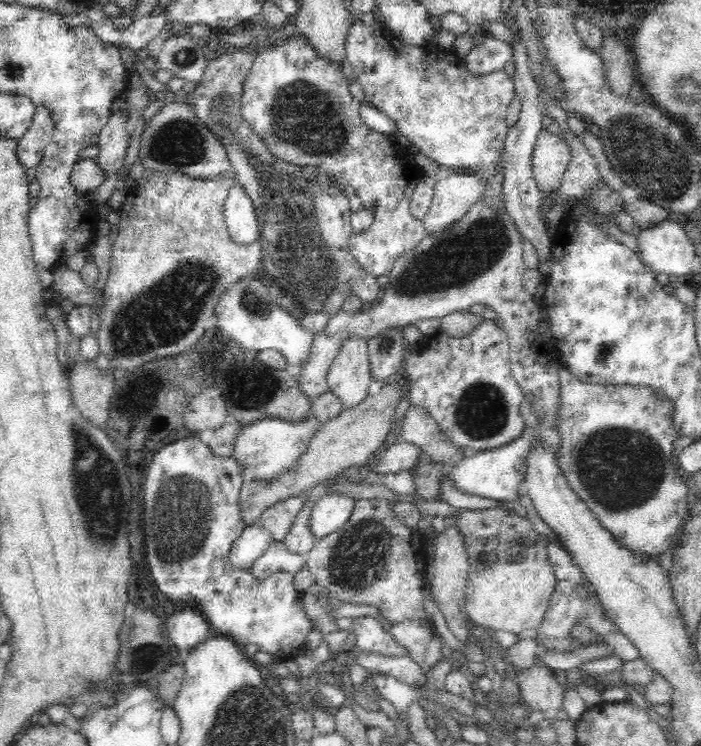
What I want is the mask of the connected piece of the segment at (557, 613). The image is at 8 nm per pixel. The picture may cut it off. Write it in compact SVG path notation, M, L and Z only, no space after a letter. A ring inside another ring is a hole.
M558 582L556 584L556 590L550 598L550 608L540 624L540 628L534 632L534 636L538 638L538 644L540 648L546 648L546 650L558 650L558 652L570 652L570 650L578 650L578 648L584 648L588 644L580 644L578 640L572 640L570 632L574 628L574 624L578 622L584 622L584 626L592 632L596 632L598 636L594 636L594 640L590 644L606 644L612 648L614 656L616 658L622 658L624 662L632 662L632 660L638 660L640 658L640 652L638 648L628 640L628 636L624 636L616 624L606 616L596 592L592 586L588 584L570 584L570 582Z

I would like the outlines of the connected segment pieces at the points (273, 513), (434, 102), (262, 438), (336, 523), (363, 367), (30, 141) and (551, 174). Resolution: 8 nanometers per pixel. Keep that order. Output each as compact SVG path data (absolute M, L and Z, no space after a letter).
M306 496L282 500L282 502L274 504L272 508L268 508L258 518L258 524L262 528L266 528L266 532L270 532L274 542L284 542L286 536L292 532L292 524L294 524L296 516L302 512L304 504L306 504Z
M354 20L346 34L346 62L352 66L352 72L364 90L366 102L370 102L396 124L400 130L400 140L404 144L418 146L420 154L438 164L454 170L466 170L478 178L484 178L486 184L494 182L510 132L506 126L506 112L516 94L514 80L508 78L506 70L492 72L488 76L474 76L466 72L464 58L458 58L454 50L444 50L438 46L432 48L430 44L420 48L410 46L390 28L376 26L370 20Z
M312 412L312 416L304 422L282 422L282 420L262 420L252 426L242 426L238 442L234 446L234 460L238 460L246 468L246 482L252 480L276 480L284 472L294 470L300 456L306 452L312 436L322 428Z
M328 494L320 498L310 514L310 532L318 540L338 532L352 516L356 500L342 494Z
M348 336L328 372L330 394L342 402L342 410L352 410L370 396L370 384L368 340Z
M38 106L36 114L34 114L34 122L28 128L28 132L18 140L18 150L16 156L20 160L20 164L26 164L26 168L38 168L46 146L52 142L52 136L56 132L54 120L52 120L52 112L48 106Z
M542 128L532 154L532 174L542 192L556 192L570 164L572 150L562 136L554 136Z

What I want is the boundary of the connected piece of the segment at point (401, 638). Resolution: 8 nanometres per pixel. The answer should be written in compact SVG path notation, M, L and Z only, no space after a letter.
M404 620L394 626L388 624L388 632L394 636L398 646L406 648L406 656L420 666L424 676L436 662L442 660L442 638L428 622Z

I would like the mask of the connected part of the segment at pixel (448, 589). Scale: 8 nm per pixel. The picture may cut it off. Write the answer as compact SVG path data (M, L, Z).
M458 526L446 528L438 538L436 554L430 560L430 576L428 576L428 586L432 588L434 600L440 608L440 612L444 612L446 618L464 612L466 588L470 584L468 578L470 578L470 560L468 560L468 552L466 552L466 546L464 546L464 534Z

